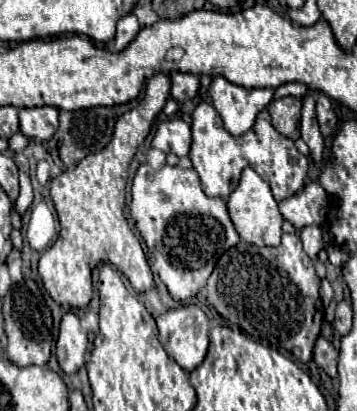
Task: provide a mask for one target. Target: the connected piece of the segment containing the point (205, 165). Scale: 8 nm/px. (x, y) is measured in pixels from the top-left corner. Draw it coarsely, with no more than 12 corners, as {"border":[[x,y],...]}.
{"border":[[210,103],[192,115],[190,159],[208,197],[228,199],[252,167],[280,203],[308,159],[264,109],[232,137]]}

